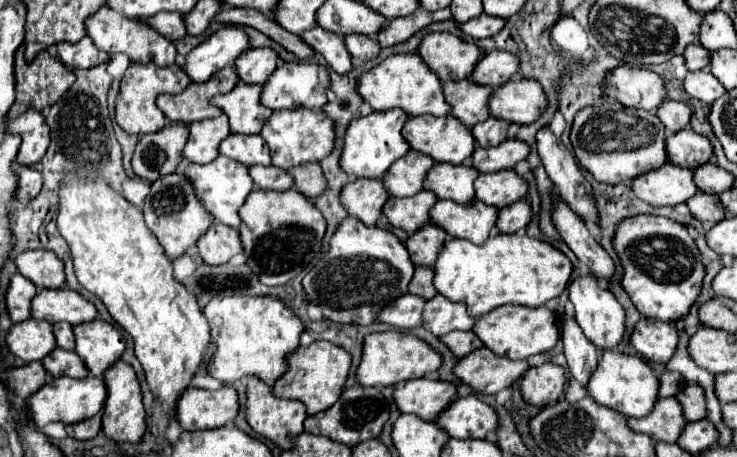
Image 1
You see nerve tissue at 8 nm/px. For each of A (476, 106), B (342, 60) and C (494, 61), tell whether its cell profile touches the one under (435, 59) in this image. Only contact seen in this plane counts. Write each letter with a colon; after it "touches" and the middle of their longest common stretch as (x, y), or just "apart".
A: touches (457, 79)
B: apart
C: touches (475, 65)

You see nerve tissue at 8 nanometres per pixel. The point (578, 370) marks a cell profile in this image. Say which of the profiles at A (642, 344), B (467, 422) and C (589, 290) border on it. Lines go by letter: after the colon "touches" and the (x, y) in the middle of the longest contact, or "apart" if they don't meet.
A: apart
B: apart
C: touches (586, 336)

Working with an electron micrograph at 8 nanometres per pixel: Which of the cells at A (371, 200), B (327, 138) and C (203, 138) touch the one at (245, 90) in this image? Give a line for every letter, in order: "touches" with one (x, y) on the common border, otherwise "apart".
A: apart
B: touches (265, 121)
C: touches (228, 120)

